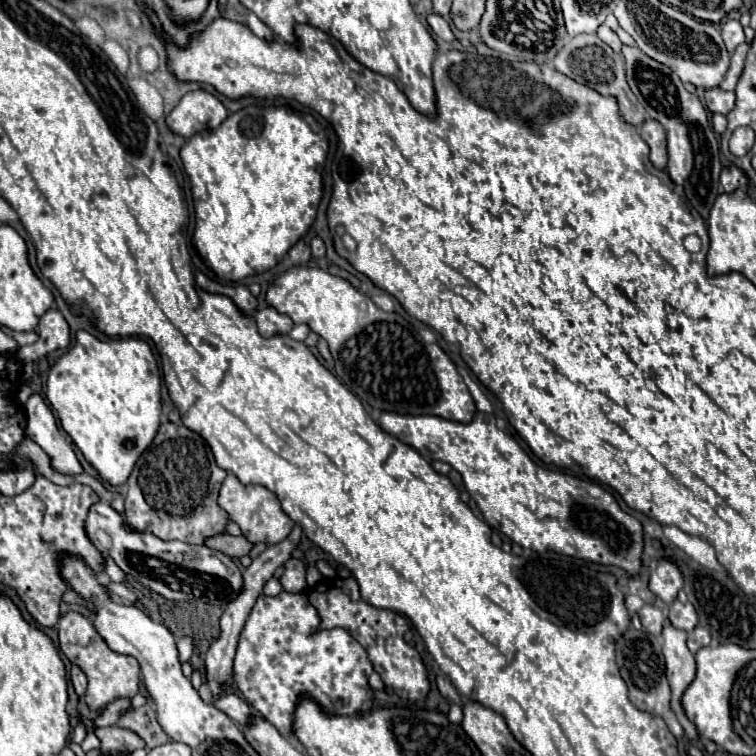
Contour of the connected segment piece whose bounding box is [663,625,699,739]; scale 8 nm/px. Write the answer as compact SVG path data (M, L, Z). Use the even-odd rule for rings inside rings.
M667 625L663 629L663 655L667 663L667 681L671 685L671 711L677 715L687 739L697 739L697 727L687 719L681 697L685 689L695 679L695 657L685 645L687 633L681 629L675 629L673 625Z

